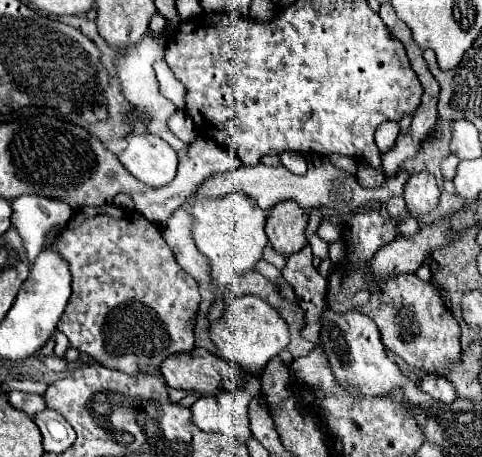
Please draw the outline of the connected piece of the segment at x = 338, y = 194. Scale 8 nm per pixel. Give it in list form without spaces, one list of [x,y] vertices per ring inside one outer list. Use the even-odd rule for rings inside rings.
[[[311,156],[307,166],[309,168],[307,168],[307,172],[303,176],[295,176],[289,168],[283,168],[283,164],[281,166],[263,166],[263,164],[241,166],[237,170],[233,170],[233,172],[215,174],[215,176],[211,176],[209,180],[205,180],[199,186],[195,196],[191,196],[185,206],[189,206],[193,202],[193,198],[219,198],[219,196],[231,194],[235,190],[241,190],[243,194],[255,198],[257,204],[263,210],[269,210],[271,206],[275,206],[277,202],[283,202],[283,200],[295,200],[303,210],[313,208],[313,206],[323,206],[323,208],[333,208],[339,214],[349,214],[349,212],[357,210],[365,202],[385,204],[387,198],[391,198],[393,194],[403,192],[403,186],[405,186],[405,182],[409,178],[407,171],[399,170],[393,176],[387,176],[381,186],[365,188],[365,186],[361,186],[357,182],[357,178],[353,174],[347,174],[345,170],[335,168],[327,156]]]

